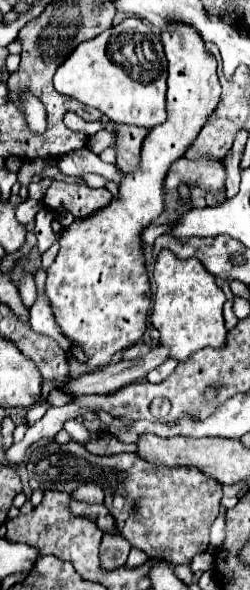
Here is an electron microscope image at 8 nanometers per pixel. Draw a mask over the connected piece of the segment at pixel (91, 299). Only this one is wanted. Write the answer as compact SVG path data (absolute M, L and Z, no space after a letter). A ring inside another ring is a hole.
M169 24L161 32L161 42L165 46L165 56L169 62L169 90L167 90L167 122L155 126L141 150L141 164L135 172L125 174L125 178L119 184L119 198L113 200L105 210L99 210L97 214L75 220L71 226L67 226L59 240L59 254L53 262L53 266L47 270L47 296L53 306L53 314L57 324L61 326L63 334L71 342L79 342L87 354L87 364L97 368L103 364L109 364L111 358L125 348L133 346L143 338L147 332L147 312L151 308L151 286L147 278L147 266L143 258L143 244L141 244L141 230L155 220L163 210L163 178L177 158L185 154L185 150L191 146L191 142L197 138L199 130L203 128L207 116L217 108L221 86L217 78L217 60L213 54L205 50L205 42L193 26L183 24Z

